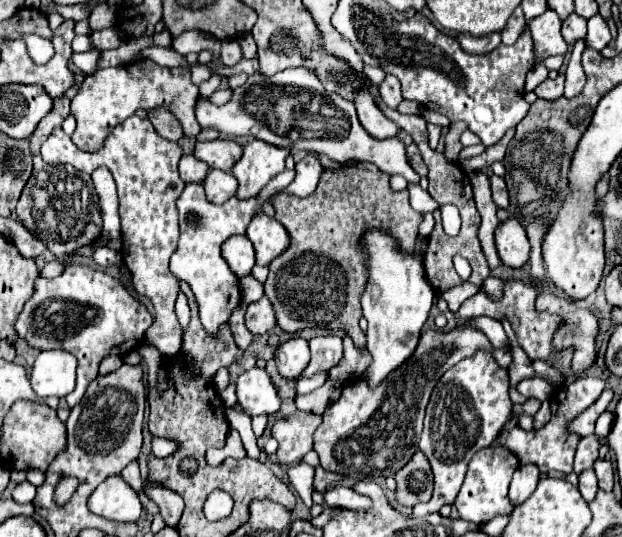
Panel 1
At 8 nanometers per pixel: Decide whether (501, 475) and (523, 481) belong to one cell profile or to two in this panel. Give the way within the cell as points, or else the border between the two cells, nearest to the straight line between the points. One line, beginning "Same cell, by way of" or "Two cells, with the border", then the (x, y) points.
Two cells, with the border (512, 508), (511, 500), (508, 498), (508, 490), (510, 487), (510, 482), (513, 478), (513, 473), (519, 468), (519, 465)

